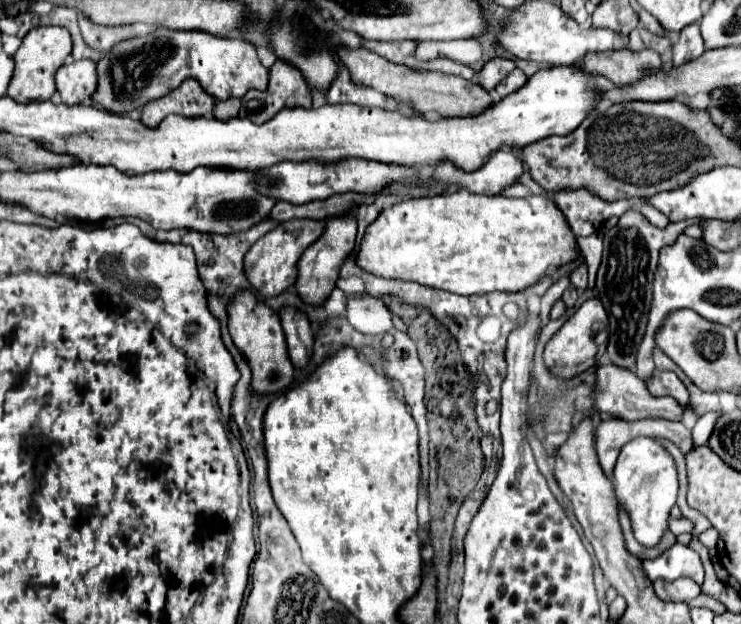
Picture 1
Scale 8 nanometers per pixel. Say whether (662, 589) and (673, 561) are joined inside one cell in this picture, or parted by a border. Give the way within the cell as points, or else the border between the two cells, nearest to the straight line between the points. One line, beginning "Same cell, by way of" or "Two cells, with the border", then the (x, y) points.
Two cells, with the border (652, 581), (663, 579), (664, 581), (672, 582), (678, 580), (679, 578), (687, 577), (691, 580), (694, 580), (701, 587)

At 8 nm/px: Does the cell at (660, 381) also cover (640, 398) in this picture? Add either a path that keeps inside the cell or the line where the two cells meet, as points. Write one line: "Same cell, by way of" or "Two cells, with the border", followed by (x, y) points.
Two cells, with the border (645, 381), (647, 390), (652, 395), (654, 395), (654, 397), (671, 397), (674, 398), (678, 403), (680, 403), (682, 407), (688, 407)

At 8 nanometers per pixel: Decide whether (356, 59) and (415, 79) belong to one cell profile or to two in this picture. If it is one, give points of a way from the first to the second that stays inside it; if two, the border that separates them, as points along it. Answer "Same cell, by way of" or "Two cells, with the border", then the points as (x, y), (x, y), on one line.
Same cell, by way of (383, 77)

